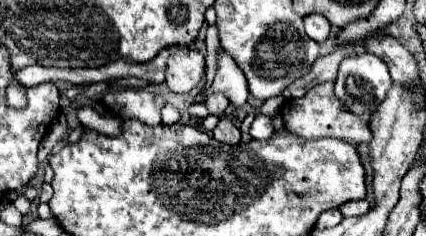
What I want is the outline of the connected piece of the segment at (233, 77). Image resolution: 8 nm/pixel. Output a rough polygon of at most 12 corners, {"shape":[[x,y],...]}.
{"shape":[[224,51],[210,87],[196,95],[194,103],[222,93],[234,109],[248,101],[244,73]]}

